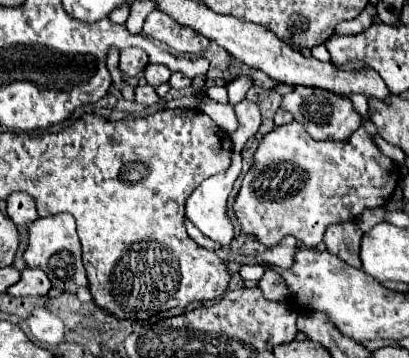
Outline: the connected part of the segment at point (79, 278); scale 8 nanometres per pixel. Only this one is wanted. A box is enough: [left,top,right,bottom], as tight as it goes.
[24,213,88,293]

